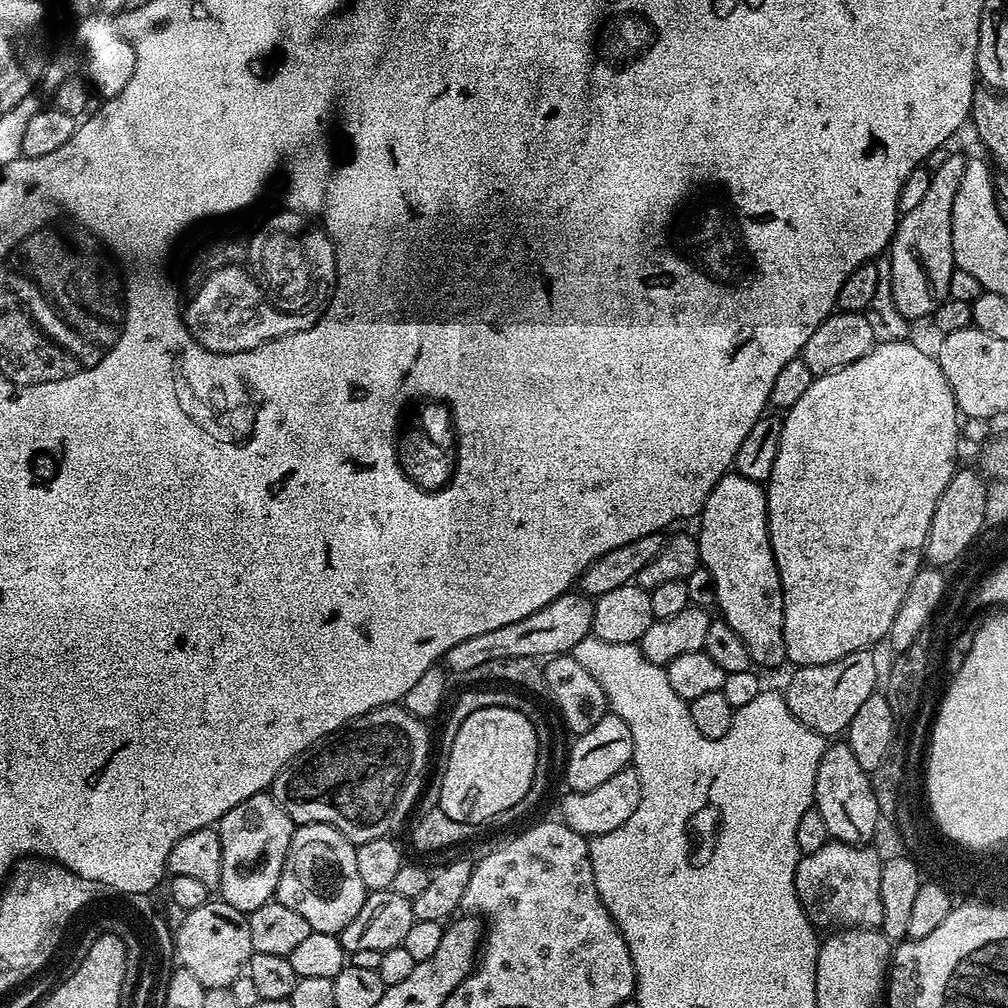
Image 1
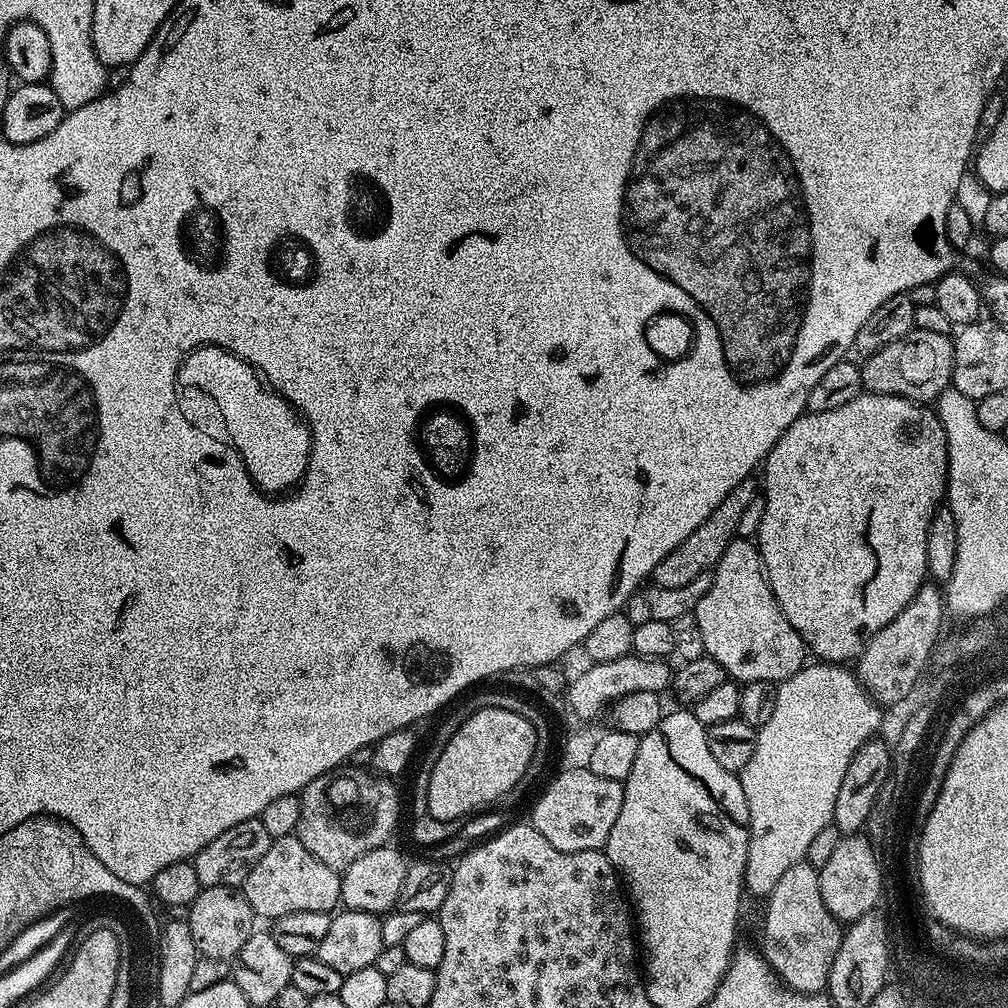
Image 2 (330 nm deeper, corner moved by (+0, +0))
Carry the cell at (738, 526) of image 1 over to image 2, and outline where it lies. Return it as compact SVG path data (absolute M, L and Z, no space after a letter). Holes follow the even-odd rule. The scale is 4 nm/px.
M734 539L716 563L712 572L710 590L696 603L694 617L696 628L700 631L700 640L704 643L703 651L722 666L722 670L733 681L749 684L750 682L779 682L788 680L795 672L805 667L806 649L798 630L786 622L786 614L778 606L774 594L764 575L764 563L760 557L759 547L751 539Z

